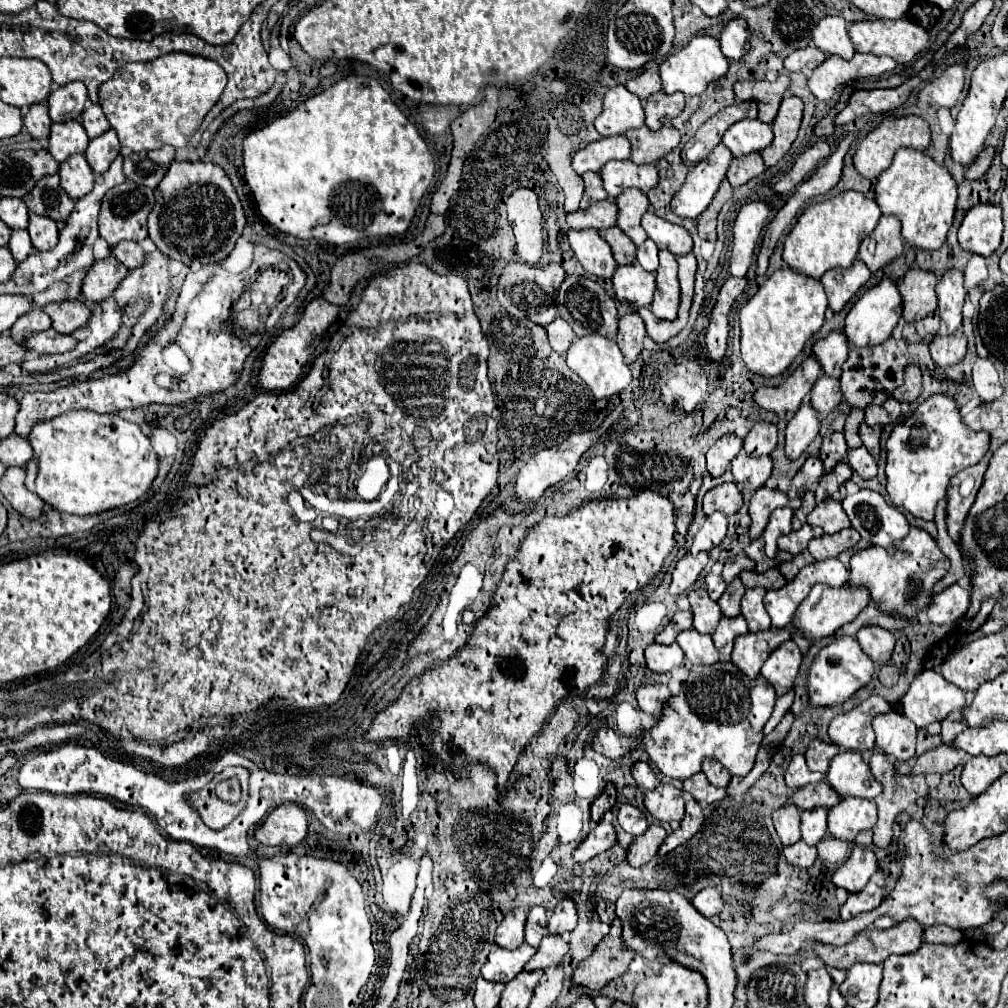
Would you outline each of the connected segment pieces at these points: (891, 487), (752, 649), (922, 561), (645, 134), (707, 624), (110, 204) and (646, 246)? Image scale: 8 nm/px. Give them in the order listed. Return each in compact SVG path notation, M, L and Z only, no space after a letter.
M944 394L928 398L916 408L912 416L894 426L886 442L886 490L890 494L892 504L904 508L916 518L934 520L934 508L938 500L944 498L950 478L956 472L980 462L980 458L988 452L988 444L988 432L974 432L962 424L956 402L952 398Z
M766 630L760 634L744 634L734 640L734 652L732 662L748 676L756 678L760 674L760 668L764 660L768 660L768 654L776 650L776 646L790 640L790 632L784 630Z
M912 528L910 534L902 542L896 542L896 554L894 556L890 556L884 548L876 548L876 546L870 546L866 550L856 550L856 554L850 560L848 584L856 586L856 588L864 586L868 590L868 594L870 594L870 602L874 602L878 606L878 610L884 612L886 616L898 616L900 614L902 618L912 622L918 614L926 612L926 608L928 608L928 604L932 602L932 596L934 596L932 588L934 588L936 582L940 582L946 576L948 568L950 568L950 562L938 550L934 538L928 532L920 530L920 528Z
M642 126L636 130L628 130L626 138L632 144L632 162L656 164L678 146L680 132L674 126L662 126L660 130L650 130L648 126Z
M696 588L688 594L688 600L692 604L692 614L694 614L694 628L700 634L712 634L722 618L720 606L710 600L704 588Z
M124 182L120 186L114 186L112 190L106 192L104 200L102 200L102 210L100 210L100 236L110 244L116 246L124 240L134 240L134 242L142 242L148 238L148 214L152 212L152 206L156 204L154 198L154 190L134 184L134 182Z
M646 240L640 248L638 248L638 252L636 252L636 256L638 256L638 262L640 262L640 266L644 268L644 270L648 270L648 272L656 272L656 268L658 268L658 248L656 248L656 244L652 242L652 240Z

